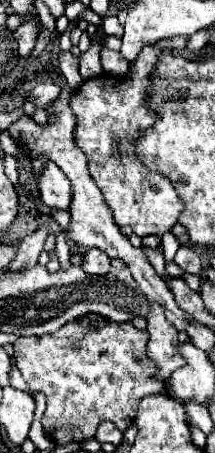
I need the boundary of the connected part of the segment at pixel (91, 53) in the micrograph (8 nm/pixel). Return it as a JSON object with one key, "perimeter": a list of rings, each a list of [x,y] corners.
{"perimeter":[[[94,36],[88,52],[84,52],[80,56],[80,76],[84,80],[88,78],[96,78],[96,74],[102,74],[102,66],[100,66],[100,42],[98,42],[98,36]]]}

